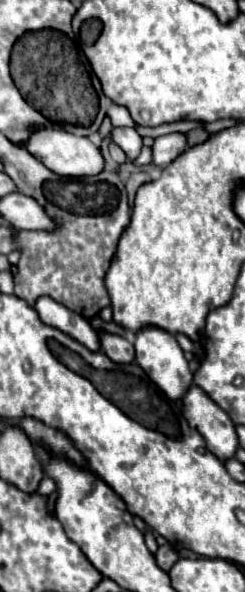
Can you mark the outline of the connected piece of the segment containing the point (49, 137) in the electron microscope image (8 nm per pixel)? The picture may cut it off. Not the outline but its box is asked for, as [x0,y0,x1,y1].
[23,128,103,178]

